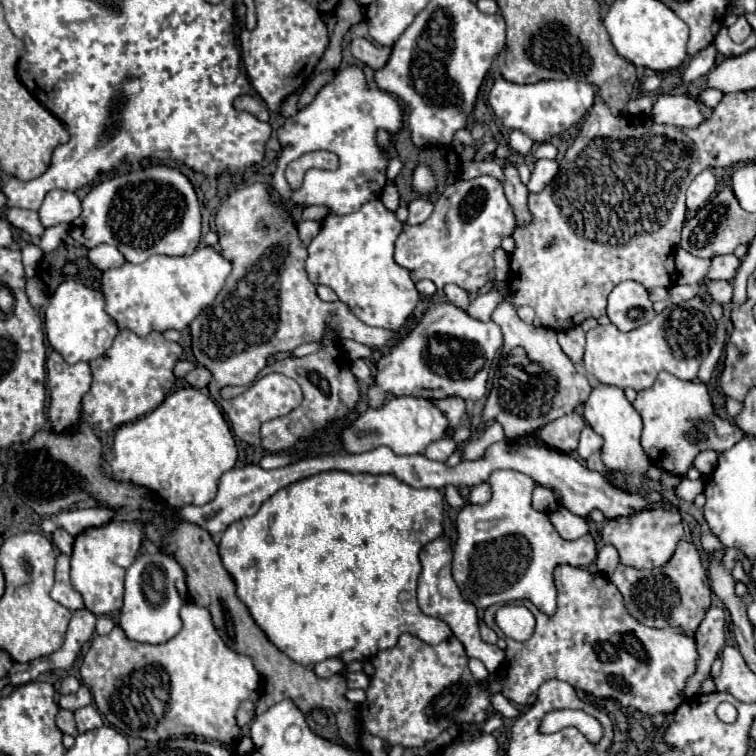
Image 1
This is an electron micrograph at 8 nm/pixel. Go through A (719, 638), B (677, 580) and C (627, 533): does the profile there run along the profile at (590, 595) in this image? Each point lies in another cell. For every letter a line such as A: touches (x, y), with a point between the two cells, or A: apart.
A: touches (696, 666)
B: touches (639, 621)
C: apart

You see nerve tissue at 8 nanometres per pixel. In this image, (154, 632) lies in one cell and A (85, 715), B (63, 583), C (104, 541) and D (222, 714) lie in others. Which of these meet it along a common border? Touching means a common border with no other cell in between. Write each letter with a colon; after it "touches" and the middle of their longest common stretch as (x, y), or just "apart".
A: apart
B: apart
C: touches (124, 581)
D: touches (155, 643)

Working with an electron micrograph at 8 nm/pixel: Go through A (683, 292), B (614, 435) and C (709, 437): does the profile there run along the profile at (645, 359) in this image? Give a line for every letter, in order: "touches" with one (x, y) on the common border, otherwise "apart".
A: touches (683, 301)
B: touches (609, 385)
C: touches (669, 373)

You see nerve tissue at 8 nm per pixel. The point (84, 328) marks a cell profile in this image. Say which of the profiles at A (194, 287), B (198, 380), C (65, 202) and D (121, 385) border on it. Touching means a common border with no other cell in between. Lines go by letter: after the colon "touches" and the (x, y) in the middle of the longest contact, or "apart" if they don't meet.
A: touches (107, 312)
B: apart
C: apart
D: touches (108, 349)

